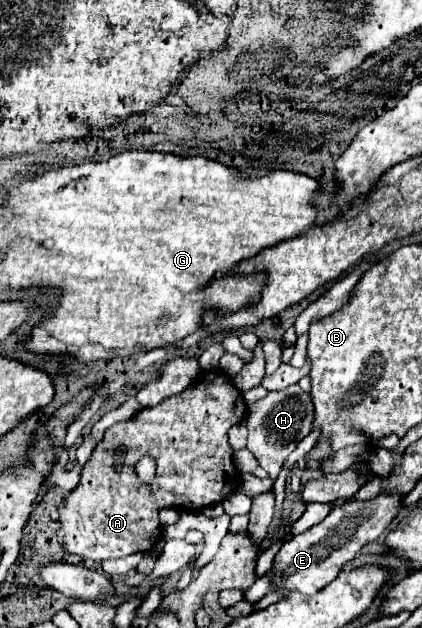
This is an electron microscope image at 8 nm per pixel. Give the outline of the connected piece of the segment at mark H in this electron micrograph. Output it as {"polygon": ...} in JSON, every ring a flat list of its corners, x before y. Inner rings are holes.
{"polygon":[[293,383,281,391,269,391,257,403,247,405,247,417,243,417,243,421,241,421,249,429,247,449,255,455,259,465,267,471,267,483,271,487,273,487,275,477,279,475,283,463,287,461,289,453,311,431,313,415,315,415,315,409,313,409,311,393,303,391,297,383]]}

